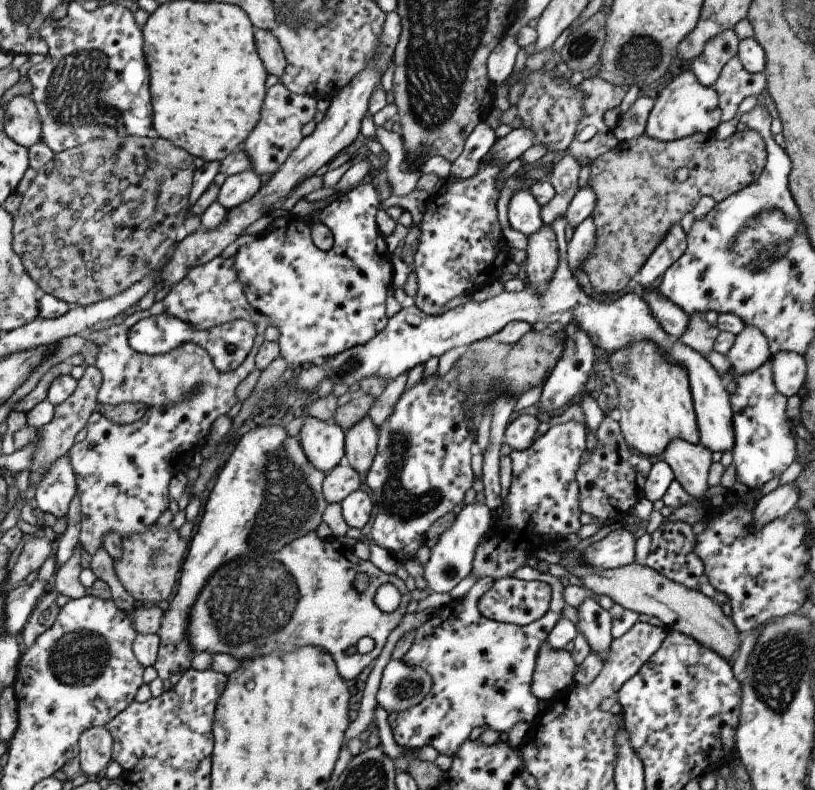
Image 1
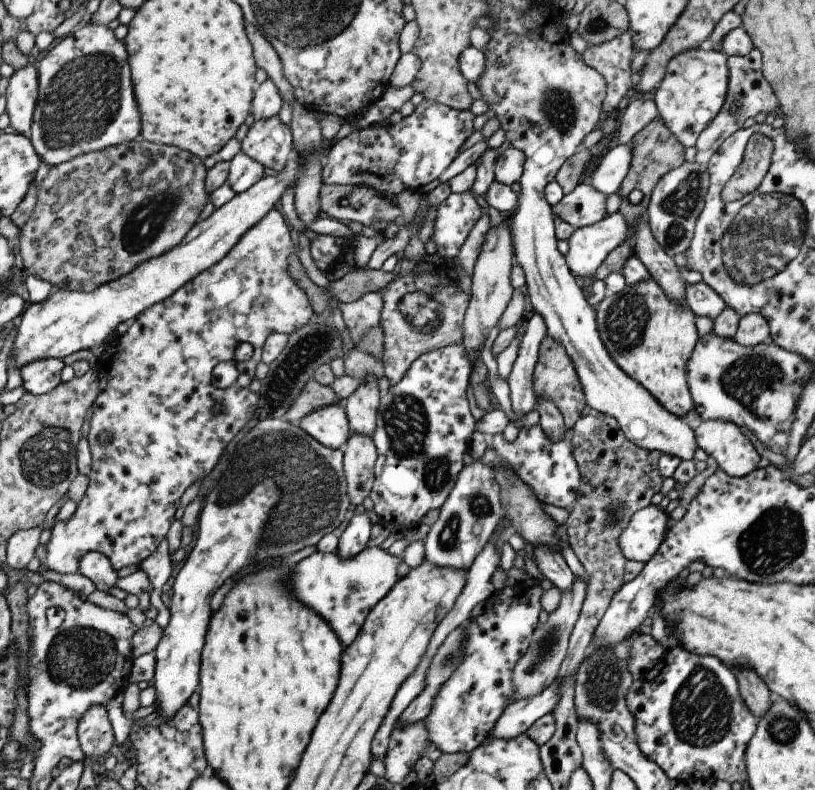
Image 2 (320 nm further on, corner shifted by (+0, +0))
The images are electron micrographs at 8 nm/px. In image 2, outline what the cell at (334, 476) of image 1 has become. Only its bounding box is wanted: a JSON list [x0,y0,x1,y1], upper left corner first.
[342,432,376,507]

